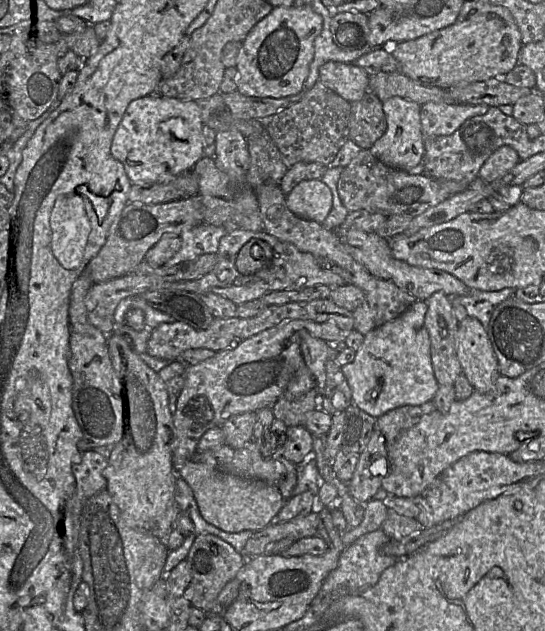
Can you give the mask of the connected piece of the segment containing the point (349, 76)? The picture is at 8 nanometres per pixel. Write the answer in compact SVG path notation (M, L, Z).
M328 61L319 68L319 82L350 103L369 91L370 76L353 63Z

